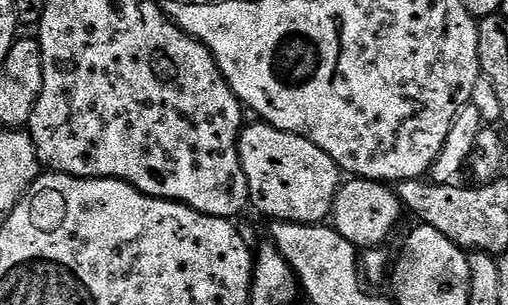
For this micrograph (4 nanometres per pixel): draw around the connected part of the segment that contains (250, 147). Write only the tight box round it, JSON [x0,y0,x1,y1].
[237,124,343,226]

